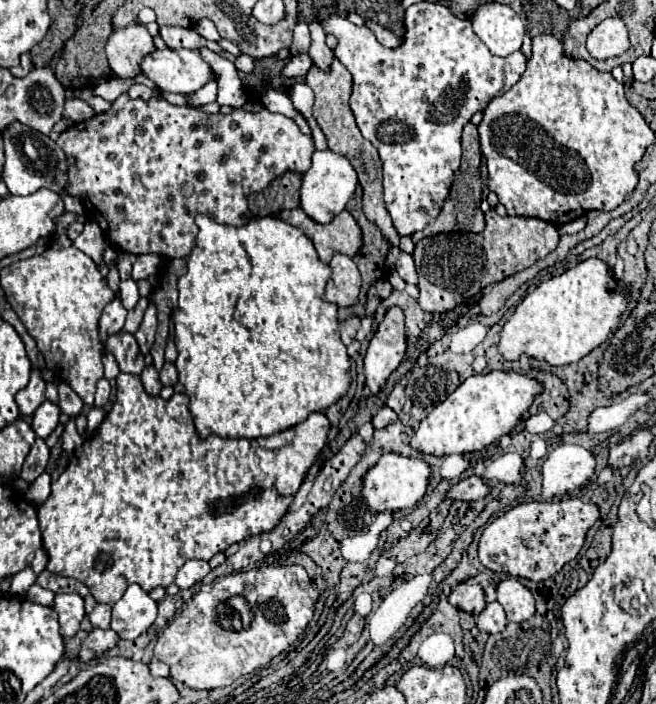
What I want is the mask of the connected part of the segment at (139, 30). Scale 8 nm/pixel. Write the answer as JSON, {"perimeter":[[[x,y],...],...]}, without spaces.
{"perimeter":[[[132,25],[126,29],[114,29],[108,39],[106,55],[114,75],[124,79],[134,79],[142,73],[140,65],[146,55],[154,53],[152,35],[146,31],[144,25]]]}

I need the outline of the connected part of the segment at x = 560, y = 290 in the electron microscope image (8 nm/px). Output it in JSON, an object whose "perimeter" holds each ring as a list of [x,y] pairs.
{"perimeter":[[[590,257],[576,267],[566,269],[562,275],[540,283],[528,293],[504,325],[498,349],[508,361],[528,353],[550,365],[576,363],[606,341],[606,337],[618,327],[618,321],[628,307],[628,289],[630,285],[612,277],[608,263]]]}

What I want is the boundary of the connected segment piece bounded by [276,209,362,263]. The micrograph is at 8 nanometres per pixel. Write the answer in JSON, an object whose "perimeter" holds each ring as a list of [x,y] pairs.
{"perimeter":[[[302,209],[280,211],[276,217],[280,217],[292,227],[302,229],[306,237],[314,243],[322,263],[330,263],[334,253],[352,257],[358,253],[358,247],[362,245],[362,231],[348,211],[336,215],[328,225],[312,221]]]}

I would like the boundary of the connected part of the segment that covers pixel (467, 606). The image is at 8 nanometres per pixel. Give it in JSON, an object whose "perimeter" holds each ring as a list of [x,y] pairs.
{"perimeter":[[[460,583],[458,587],[454,587],[454,591],[450,593],[448,601],[462,609],[464,613],[470,613],[470,615],[480,615],[482,609],[486,607],[484,603],[484,591],[480,585],[470,585],[470,583]]]}

